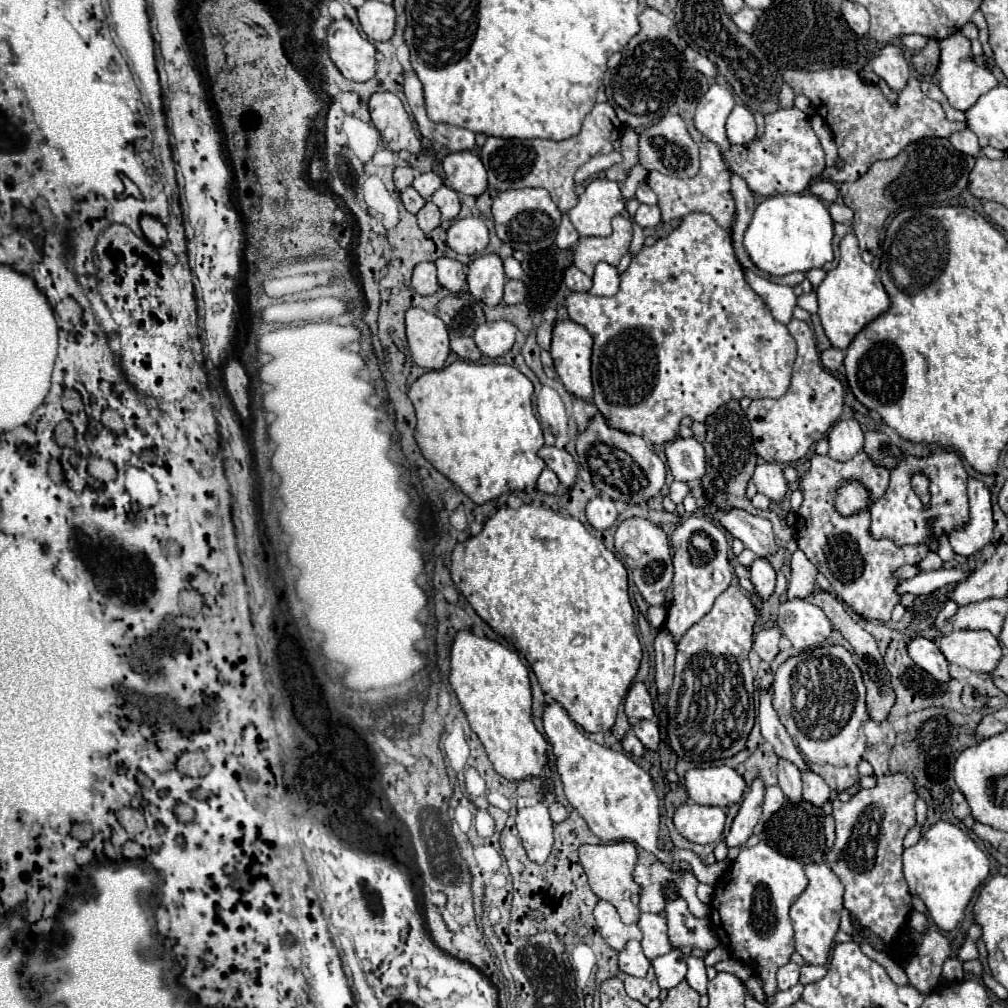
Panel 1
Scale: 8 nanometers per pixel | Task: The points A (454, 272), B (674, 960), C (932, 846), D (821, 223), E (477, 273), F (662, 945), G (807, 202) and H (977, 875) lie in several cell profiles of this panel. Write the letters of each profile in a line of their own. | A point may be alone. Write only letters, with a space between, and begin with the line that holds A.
A
B
C H
D G
E
F

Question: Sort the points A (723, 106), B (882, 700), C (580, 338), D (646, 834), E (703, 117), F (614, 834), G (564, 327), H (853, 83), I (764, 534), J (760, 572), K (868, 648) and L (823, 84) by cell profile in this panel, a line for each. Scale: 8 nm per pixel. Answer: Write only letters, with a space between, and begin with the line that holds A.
A E
B K
C G
D F
H L
I
J

